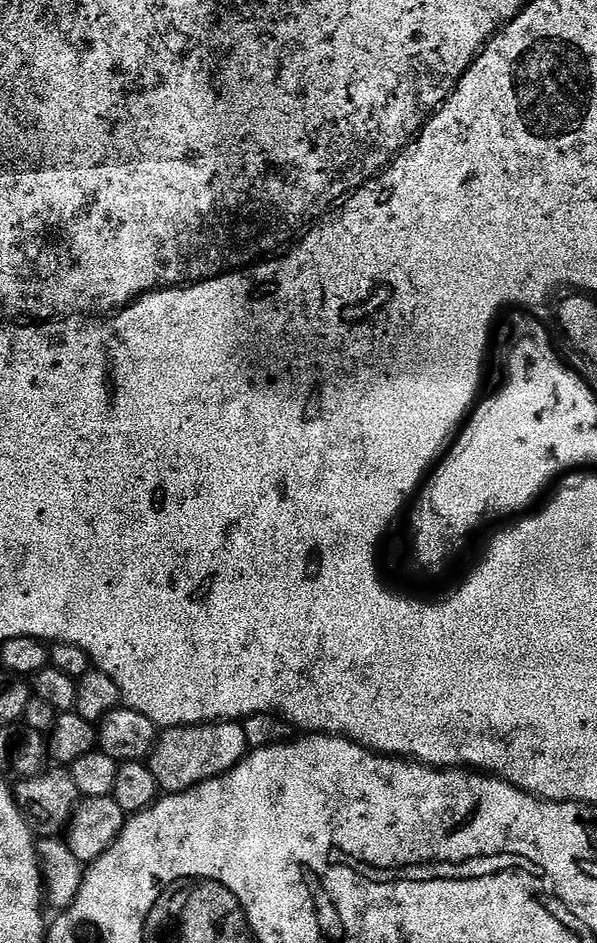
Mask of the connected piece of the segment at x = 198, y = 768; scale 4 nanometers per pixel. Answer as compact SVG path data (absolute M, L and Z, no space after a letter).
M218 720L210 724L182 724L163 729L146 757L148 768L165 793L184 792L212 776L221 776L235 766L250 745L241 723Z

